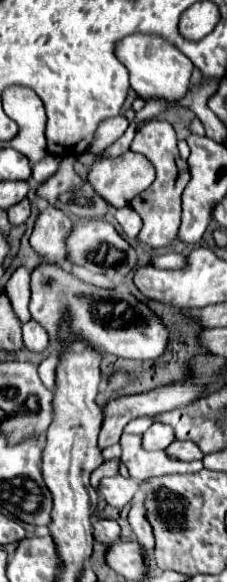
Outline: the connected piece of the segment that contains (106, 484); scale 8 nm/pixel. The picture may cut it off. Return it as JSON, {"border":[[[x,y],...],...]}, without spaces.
{"border":[[[103,478],[99,484],[99,494],[105,498],[109,506],[115,508],[127,506],[137,490],[139,484],[133,478]]]}

